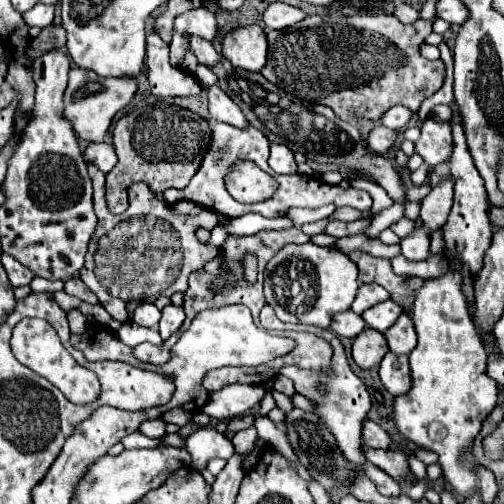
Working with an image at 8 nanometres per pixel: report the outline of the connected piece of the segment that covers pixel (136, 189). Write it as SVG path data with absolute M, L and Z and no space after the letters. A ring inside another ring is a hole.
M131 184L129 186L129 202L131 203L127 210L127 218L137 215L147 215L149 205L151 206L151 202L153 202L151 200L154 198L157 198L157 196L151 194L151 190L147 188L147 184ZM142 211L145 211L145 213L142 214Z

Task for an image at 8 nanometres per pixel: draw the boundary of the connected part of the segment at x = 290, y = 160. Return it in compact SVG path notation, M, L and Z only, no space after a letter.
M271 144L269 166L277 174L293 174L293 172L297 172L297 164L295 164L293 152L283 144Z

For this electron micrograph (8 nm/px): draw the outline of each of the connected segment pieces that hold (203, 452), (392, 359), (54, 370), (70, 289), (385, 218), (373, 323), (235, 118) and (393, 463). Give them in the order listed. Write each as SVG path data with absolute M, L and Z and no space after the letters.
M203 426L197 432L193 432L189 436L189 446L187 448L197 452L197 454L193 454L193 456L199 456L199 458L193 458L197 466L203 466L209 460L211 454L215 454L217 458L229 460L233 456L233 450L235 450L231 440L227 436L223 436L223 434L219 434L211 426Z
M387 352L379 366L379 378L389 394L393 396L405 394L411 388L411 370L407 356L397 356L393 352Z
M35 318L21 320L15 326L15 330L13 330L11 350L13 350L13 356L21 364L31 368L33 372L37 370L37 374L41 374L53 386L57 386L65 394L65 398L69 398L73 404L81 404L83 406L83 404L89 404L89 402L97 400L97 394L99 394L99 380L97 380L97 376L91 370L79 366L69 356L69 352L61 344L59 336L49 322L35 320Z
M69 278L69 280L65 282L65 292L71 294L71 296L81 298L81 300L87 302L87 304L99 304L99 302L97 302L97 296L83 284L81 278Z
M393 202L391 208L381 210L381 212L371 220L371 226L369 226L367 236L377 238L381 230L389 228L389 226L391 226L395 220L399 220L399 218L403 218L403 202Z
M387 300L383 304L377 304L377 306L369 308L369 310L365 310L361 316L363 316L363 320L367 322L369 328L375 328L379 332L385 332L387 328L391 328L395 324L395 320L401 314L403 314L401 306L395 304L393 300Z
M215 84L207 86L207 98L209 98L209 112L211 112L213 120L227 122L227 124L237 126L237 128L249 126L241 108L233 100L229 100L229 96L219 86L215 86Z
M365 448L365 456L371 464L379 466L383 472L393 476L401 488L409 488L407 476L411 474L411 468L407 464L407 456L401 450L373 450Z

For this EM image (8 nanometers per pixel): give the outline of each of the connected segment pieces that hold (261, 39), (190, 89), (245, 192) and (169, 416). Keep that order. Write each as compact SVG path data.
M237 26L221 38L223 56L237 68L259 72L267 60L267 38L261 26Z
M155 32L147 36L147 68L153 96L195 96L203 90L191 74L169 64L169 46Z
M239 162L229 174L227 174L227 190L229 194L243 204L251 202L263 202L277 190L277 180L263 172L253 162Z
M173 408L173 410L167 410L167 412L161 416L161 420L173 422L173 424L177 424L177 426L185 426L185 424L191 420L191 414L185 412L183 408Z

